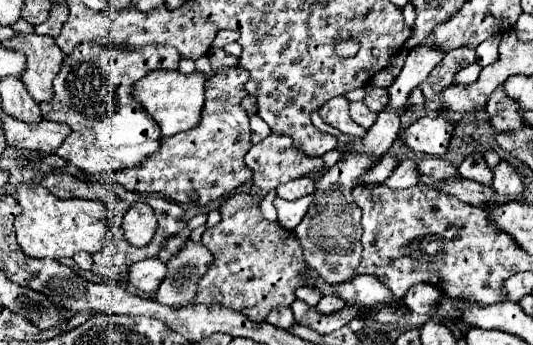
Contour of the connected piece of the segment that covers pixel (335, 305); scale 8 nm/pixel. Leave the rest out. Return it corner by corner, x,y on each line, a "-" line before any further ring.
326,295
320,299
320,303
316,305
316,311
318,313
334,313
334,311
340,311
344,307
344,299
340,299
338,295

